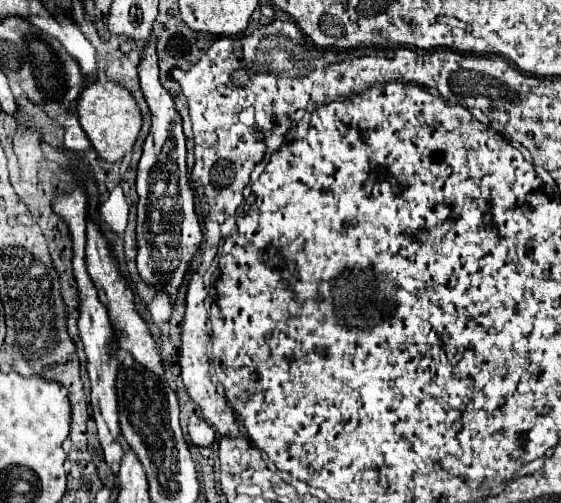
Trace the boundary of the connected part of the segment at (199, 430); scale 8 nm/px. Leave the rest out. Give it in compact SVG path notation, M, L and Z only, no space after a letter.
M197 414L189 418L189 440L195 446L211 446L215 440L215 430L209 426L209 422Z

